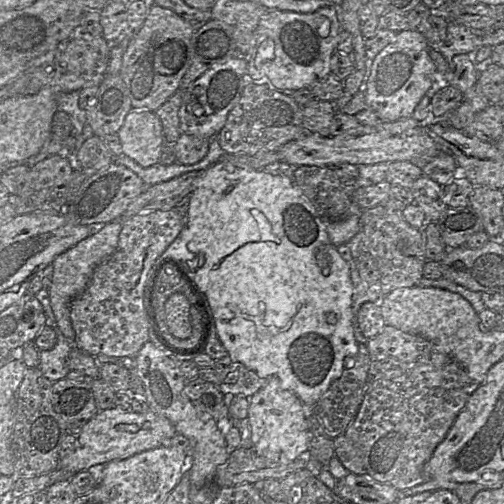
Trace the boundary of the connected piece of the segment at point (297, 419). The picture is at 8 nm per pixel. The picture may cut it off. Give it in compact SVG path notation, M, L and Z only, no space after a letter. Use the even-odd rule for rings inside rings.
M277 377L268 378L266 385L249 398L247 420L254 450L258 456L274 463L290 463L308 455L312 434L305 416L305 405L293 392L285 390Z

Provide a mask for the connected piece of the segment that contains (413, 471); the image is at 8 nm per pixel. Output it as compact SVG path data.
M385 326L378 335L368 339L366 347L370 368L363 401L347 430L333 439L335 455L349 472L369 475L378 482L404 491L426 482L424 465L479 384L468 376L460 364L440 352L429 340L393 326Z

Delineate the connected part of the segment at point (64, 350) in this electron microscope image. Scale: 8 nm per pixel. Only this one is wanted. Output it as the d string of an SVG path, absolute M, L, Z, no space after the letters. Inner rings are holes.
M58 332L55 346L50 350L39 352L39 368L43 375L51 382L56 382L67 377L70 371L67 365L67 357L74 346L73 340L69 340Z

